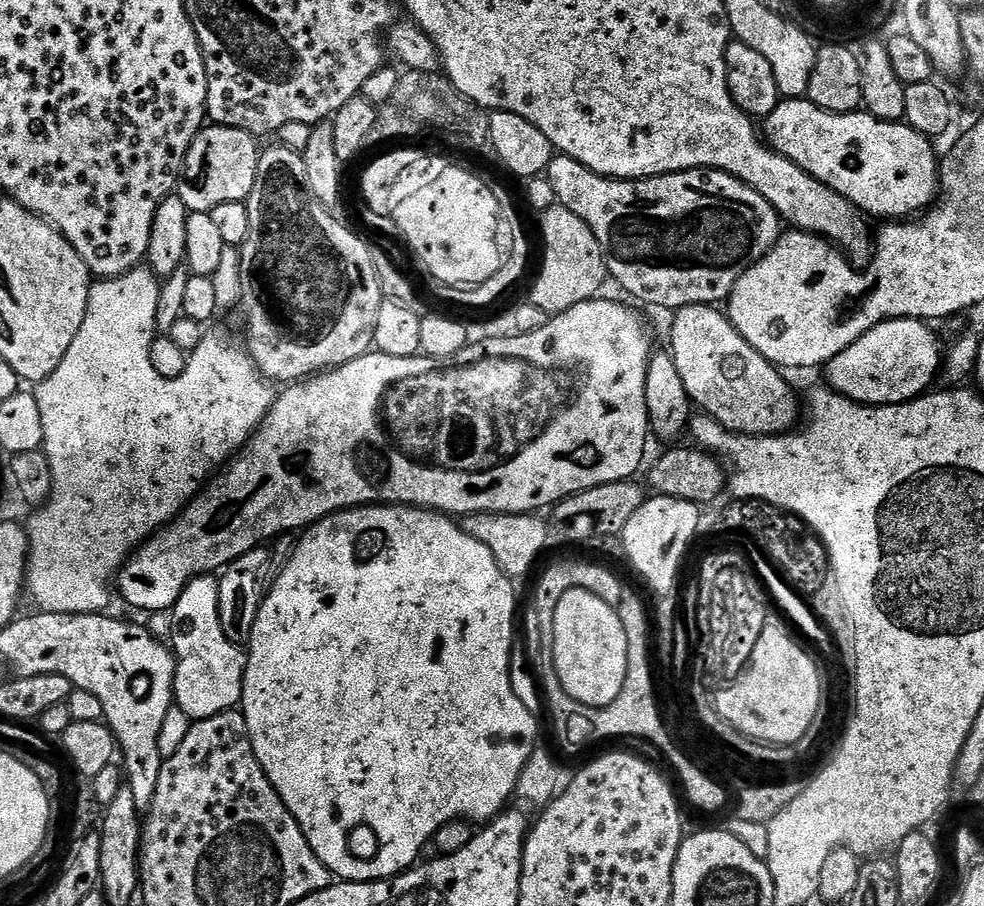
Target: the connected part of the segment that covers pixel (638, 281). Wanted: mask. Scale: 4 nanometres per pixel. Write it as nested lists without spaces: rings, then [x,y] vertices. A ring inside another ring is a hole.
[[[556,154],[553,155],[546,175],[550,186],[554,186],[557,205],[578,214],[578,218],[582,218],[582,222],[586,222],[586,226],[594,230],[594,238],[598,238],[608,263],[609,277],[613,281],[617,280],[634,299],[641,300],[652,308],[679,310],[695,304],[723,305],[732,295],[738,278],[742,278],[747,268],[757,264],[775,246],[782,235],[780,215],[774,210],[774,206],[770,206],[770,202],[766,202],[766,198],[762,198],[762,194],[754,191],[749,184],[742,183],[737,176],[731,176],[729,172],[717,172],[714,168],[691,168],[685,172],[671,172],[665,176],[651,176],[645,180],[613,180],[610,176],[600,176],[594,170],[582,166],[582,162],[574,158]]]

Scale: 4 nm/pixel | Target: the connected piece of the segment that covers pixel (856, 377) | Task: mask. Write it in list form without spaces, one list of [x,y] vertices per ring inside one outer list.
[[[883,320],[828,361],[827,387],[859,404],[904,404],[925,395],[942,367],[940,340],[928,328],[922,320]]]

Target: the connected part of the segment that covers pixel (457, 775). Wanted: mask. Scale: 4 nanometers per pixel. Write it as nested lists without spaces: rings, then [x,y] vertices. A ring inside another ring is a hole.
[[[361,506],[358,508],[346,508],[342,512],[335,512],[324,520],[319,520],[311,525],[303,533],[304,536],[296,544],[288,565],[280,572],[280,577],[272,584],[272,589],[263,593],[260,609],[254,622],[252,637],[246,645],[246,659],[244,662],[244,681],[242,682],[242,698],[238,705],[239,711],[244,713],[244,721],[248,727],[248,737],[254,746],[254,754],[274,790],[282,798],[286,810],[294,814],[302,834],[306,834],[306,842],[310,842],[310,850],[318,854],[318,858],[331,870],[333,877],[344,882],[367,884],[373,880],[391,880],[392,877],[407,872],[421,859],[420,851],[431,841],[432,836],[442,826],[446,826],[452,820],[461,819],[465,822],[487,822],[496,819],[501,812],[509,807],[508,799],[516,796],[518,778],[526,766],[526,762],[537,751],[536,744],[536,720],[532,712],[520,701],[516,688],[512,685],[512,635],[518,632],[518,608],[516,612],[516,588],[513,577],[508,576],[500,569],[494,554],[478,542],[478,538],[470,538],[463,527],[451,515],[443,512],[434,512],[427,508],[413,508],[411,506]]]

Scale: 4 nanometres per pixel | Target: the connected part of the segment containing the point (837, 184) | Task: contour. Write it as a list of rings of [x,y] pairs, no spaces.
[[[784,98],[780,104],[769,116],[763,117],[762,135],[769,148],[773,148],[778,154],[782,154],[786,158],[790,158],[790,162],[794,162],[794,166],[801,168],[806,174],[813,176],[818,182],[822,182],[826,186],[830,186],[830,190],[834,190],[838,194],[842,194],[855,208],[860,209],[865,217],[873,218],[877,216],[880,222],[904,222],[909,218],[916,218],[925,210],[932,207],[934,199],[937,197],[940,186],[940,170],[938,167],[938,152],[932,149],[933,141],[929,137],[912,129],[905,122],[897,122],[895,120],[879,120],[876,116],[871,116],[866,110],[857,110],[855,112],[831,112],[830,110],[822,110],[818,105],[813,104],[807,98]]]

